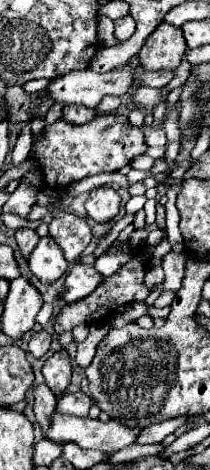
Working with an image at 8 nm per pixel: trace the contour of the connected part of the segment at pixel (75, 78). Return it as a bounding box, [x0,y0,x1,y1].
[47,67,133,107]

